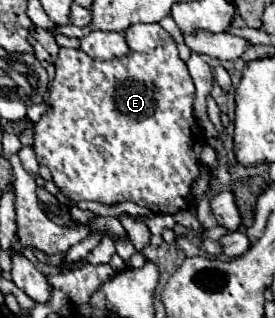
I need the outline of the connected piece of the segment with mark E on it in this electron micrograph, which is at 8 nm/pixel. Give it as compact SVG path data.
M136 23L130 25L126 31L126 41L130 45L130 51L122 57L114 57L108 61L100 61L94 59L90 55L86 55L82 49L60 49L58 61L56 61L56 77L50 83L50 105L52 111L44 113L42 119L34 125L34 143L32 149L36 153L38 163L46 165L52 173L54 183L70 197L76 201L98 201L104 205L114 205L114 203L122 203L122 201L134 201L140 207L150 209L152 213L176 213L180 209L188 209L192 203L192 195L190 195L190 187L192 183L198 179L198 169L200 169L200 149L202 149L202 129L196 123L194 117L194 83L190 81L190 73L186 69L186 63L178 57L178 49L176 49L176 41L172 39L172 35L162 29L158 23Z

